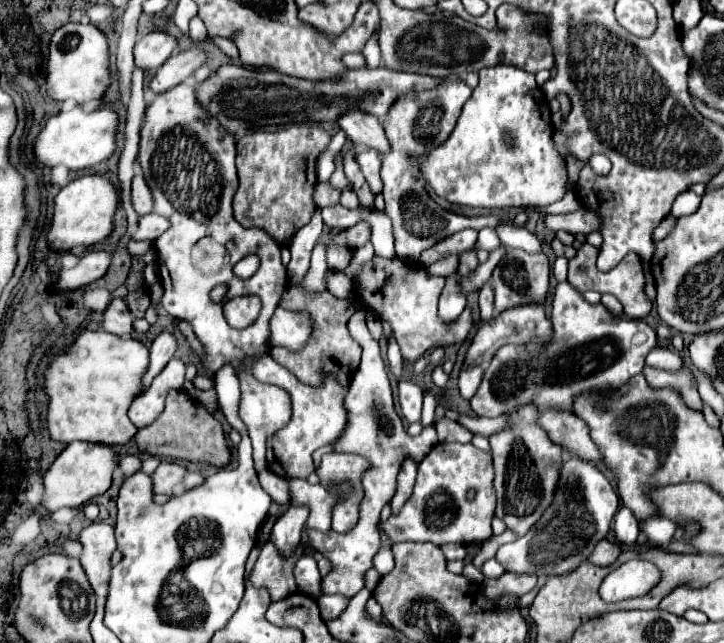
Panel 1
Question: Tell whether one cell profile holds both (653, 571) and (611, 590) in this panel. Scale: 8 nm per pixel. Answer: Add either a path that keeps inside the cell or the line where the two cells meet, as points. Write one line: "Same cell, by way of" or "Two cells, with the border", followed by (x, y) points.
Same cell, by way of (610, 587)

